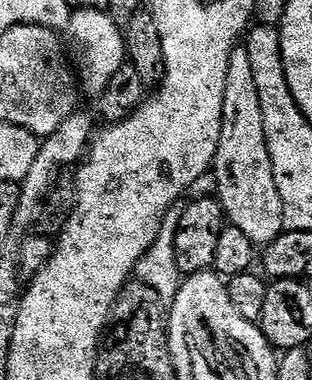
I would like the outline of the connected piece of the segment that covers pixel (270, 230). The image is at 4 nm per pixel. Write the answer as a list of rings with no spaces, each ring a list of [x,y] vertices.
[[[236,51],[228,62],[228,74],[224,83],[222,99],[222,127],[216,148],[216,157],[212,161],[212,169],[216,173],[216,193],[218,204],[226,218],[227,224],[242,231],[253,246],[263,247],[270,244],[279,233],[285,232],[284,204],[274,183],[274,175],[270,167],[268,145],[264,142],[264,105],[259,86],[252,77],[253,62],[247,52]]]

